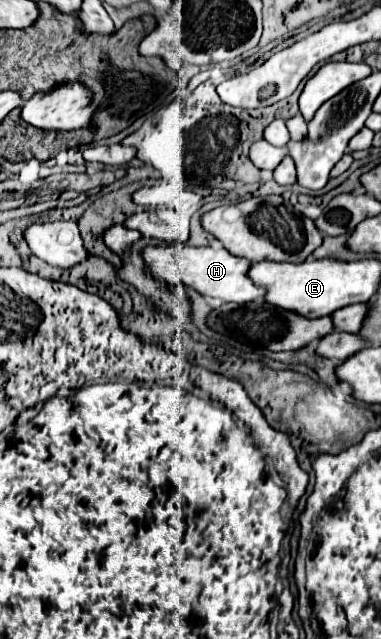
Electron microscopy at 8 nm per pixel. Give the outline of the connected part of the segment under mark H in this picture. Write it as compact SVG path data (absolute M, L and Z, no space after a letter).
M174 243L166 247L146 247L142 255L144 255L144 261L148 263L150 273L156 279L166 281L170 285L180 285L182 281L186 287L192 287L206 297L232 301L232 303L264 301L266 297L266 289L258 287L248 277L252 261L244 257L234 257L224 247L188 247L184 243Z

